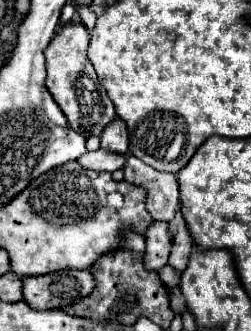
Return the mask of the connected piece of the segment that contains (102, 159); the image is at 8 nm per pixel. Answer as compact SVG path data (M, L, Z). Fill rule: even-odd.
M94 150L94 152L86 152L84 156L80 156L76 162L86 168L86 170L96 170L96 172L114 172L118 168L124 166L126 156L116 156L114 152L108 150Z

